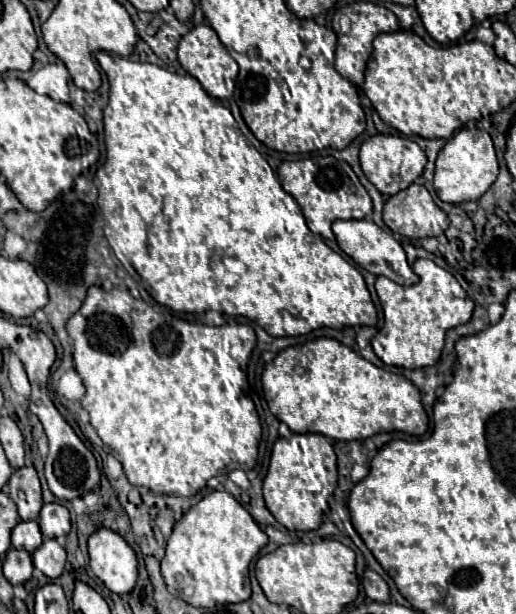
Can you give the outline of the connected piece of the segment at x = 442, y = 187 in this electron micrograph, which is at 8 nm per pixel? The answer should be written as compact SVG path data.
M461 129L439 151L439 157L435 161L433 187L439 199L447 203L475 201L491 187L491 183L497 179L497 173L499 173L499 165L497 165L497 155L491 135L485 129L475 129L475 131Z

